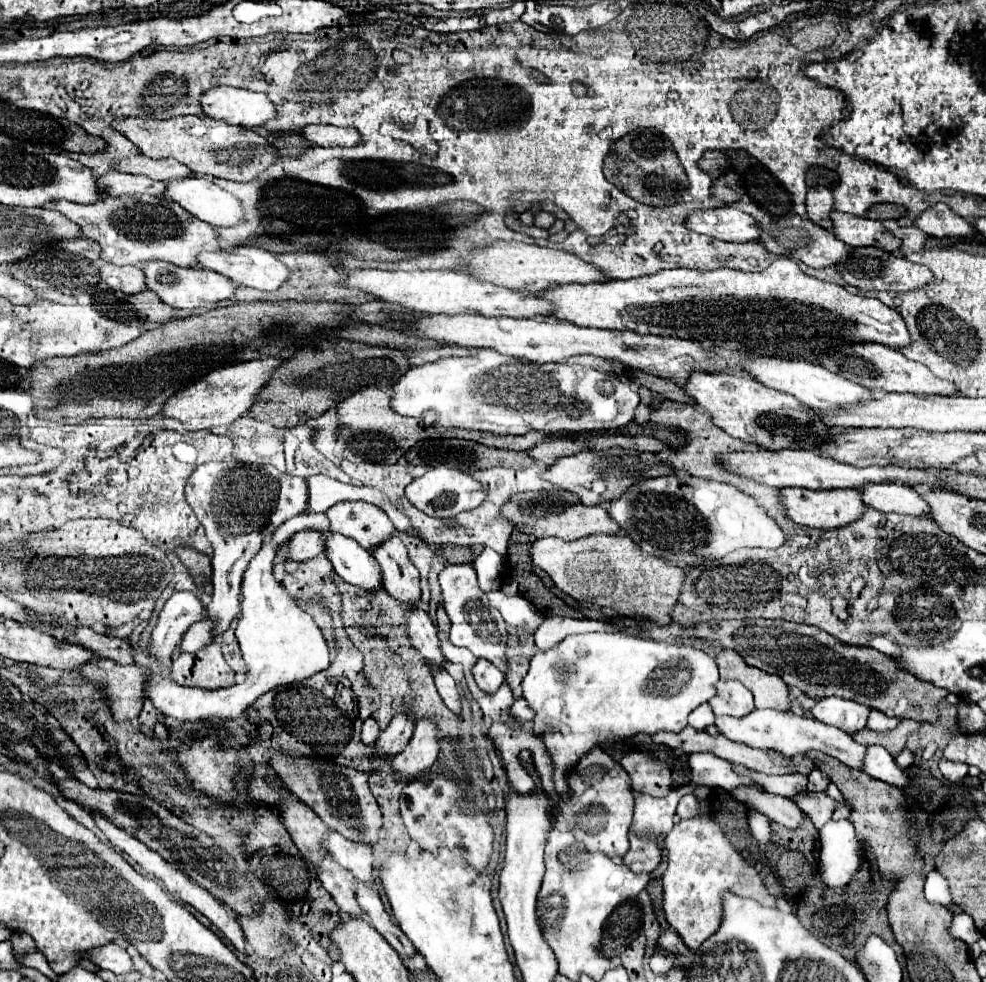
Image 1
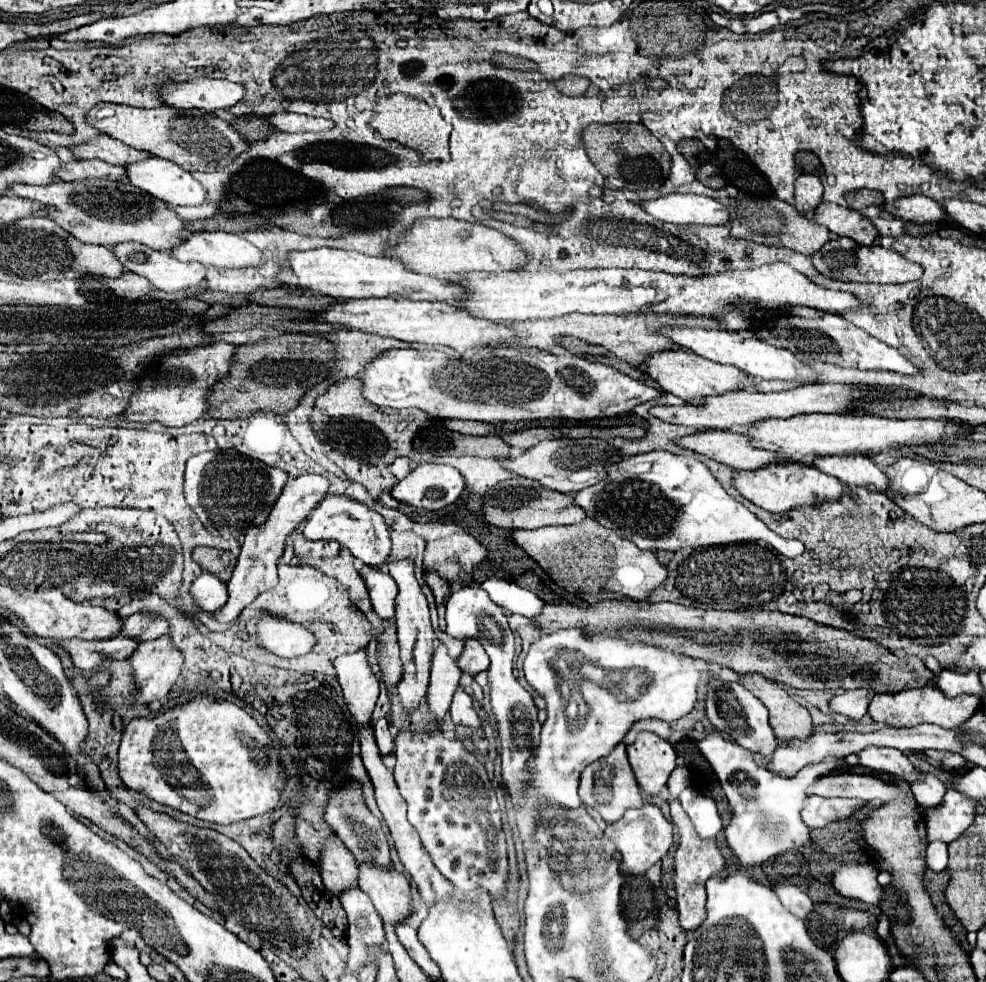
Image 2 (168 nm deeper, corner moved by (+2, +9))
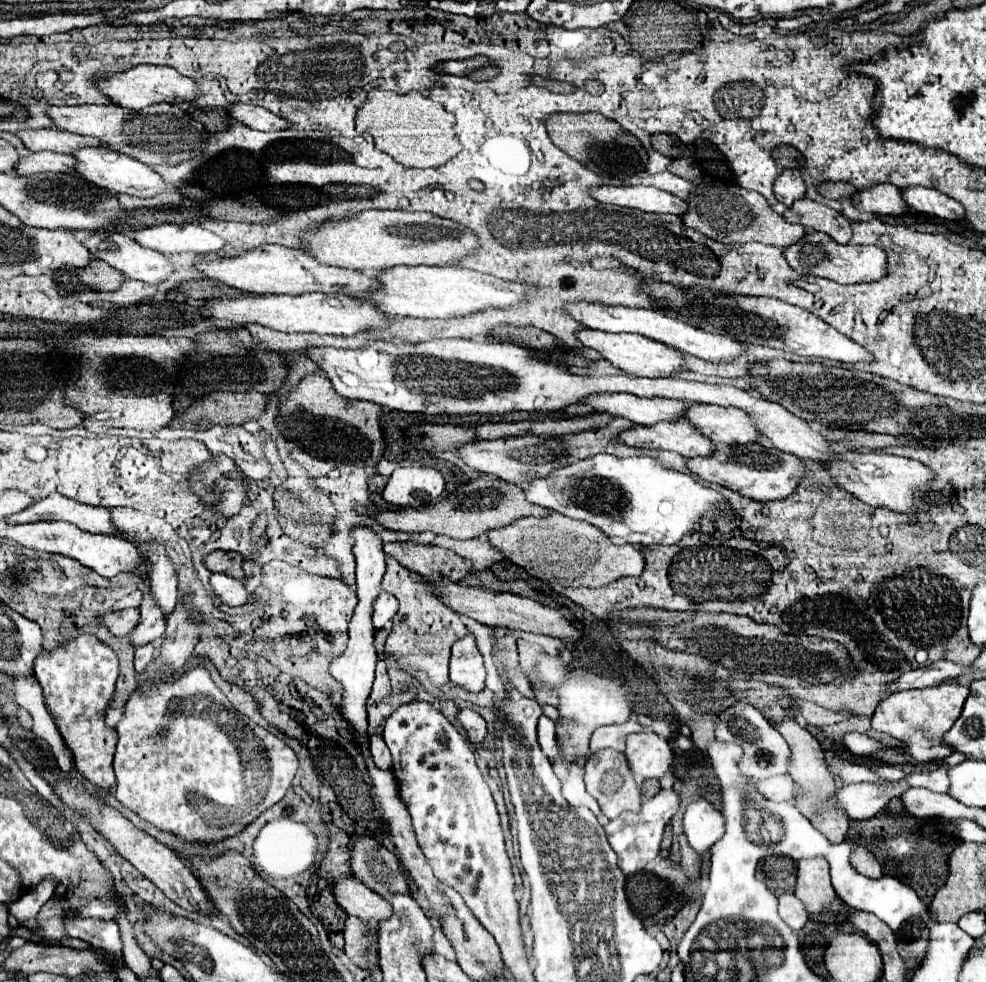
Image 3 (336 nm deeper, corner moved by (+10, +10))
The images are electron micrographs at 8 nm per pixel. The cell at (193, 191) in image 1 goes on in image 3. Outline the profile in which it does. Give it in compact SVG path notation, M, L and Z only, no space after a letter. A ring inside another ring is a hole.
M97 146L97 148L77 148L75 152L71 152L71 156L77 160L75 164L75 172L81 174L85 180L105 188L105 190L111 190L111 192L123 192L123 194L131 194L131 196L141 196L141 198L151 198L155 194L161 194L167 184L163 182L163 178L153 172L147 164L139 162L139 160L133 160L125 154L119 154L111 148L105 148L105 146Z

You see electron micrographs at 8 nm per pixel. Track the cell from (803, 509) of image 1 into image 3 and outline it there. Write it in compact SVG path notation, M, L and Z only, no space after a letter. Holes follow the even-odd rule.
M741 444L741 446L717 446L709 456L695 456L685 462L691 474L701 476L707 482L721 484L729 490L739 492L741 496L753 498L757 502L769 502L787 498L795 492L799 480L807 470L801 466L799 458L779 452L775 448L763 448L761 444Z

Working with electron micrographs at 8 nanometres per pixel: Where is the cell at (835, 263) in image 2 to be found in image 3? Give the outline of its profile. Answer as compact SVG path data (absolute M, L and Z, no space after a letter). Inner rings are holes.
M807 232L799 242L787 246L783 250L789 266L803 276L819 276L829 278L839 284L859 284L859 282L875 282L885 276L887 256L877 246L859 246L859 244L837 244L823 232Z

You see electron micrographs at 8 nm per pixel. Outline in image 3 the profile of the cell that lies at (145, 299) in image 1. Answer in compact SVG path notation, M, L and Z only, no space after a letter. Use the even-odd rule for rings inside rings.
M91 260L85 268L77 268L75 272L77 272L79 280L93 290L109 292L109 290L119 288L123 282L123 274L101 260Z

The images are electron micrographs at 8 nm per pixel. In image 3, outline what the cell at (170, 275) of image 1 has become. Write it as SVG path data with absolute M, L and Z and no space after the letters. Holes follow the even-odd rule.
M95 232L83 240L83 246L87 246L93 258L107 262L109 266L113 266L115 270L123 272L127 278L133 278L133 280L141 280L147 284L159 284L173 272L171 262L163 254L139 246L135 240L131 240L129 236L121 232Z

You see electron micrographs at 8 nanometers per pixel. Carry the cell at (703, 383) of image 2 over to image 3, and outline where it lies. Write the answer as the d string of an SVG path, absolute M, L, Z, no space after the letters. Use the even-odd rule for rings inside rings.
M581 328L575 332L577 340L591 350L597 350L607 362L611 362L615 368L623 370L629 376L645 376L645 378L665 378L671 376L679 370L685 370L683 360L679 352L671 346L665 346L661 342L649 340L639 334L609 334L601 330L591 330L591 328Z

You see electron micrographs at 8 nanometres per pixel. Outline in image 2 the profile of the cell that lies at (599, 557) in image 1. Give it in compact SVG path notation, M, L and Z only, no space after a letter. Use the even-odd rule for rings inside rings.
M585 519L577 525L565 525L565 527L541 527L535 531L513 531L513 539L519 547L525 549L529 557L533 557L543 571L565 591L569 593L621 593L635 601L647 601L649 593L655 591L663 581L667 579L667 569L657 561L657 555L653 551L643 551L637 545L631 545L631 541L619 537L613 529L605 529L595 519Z

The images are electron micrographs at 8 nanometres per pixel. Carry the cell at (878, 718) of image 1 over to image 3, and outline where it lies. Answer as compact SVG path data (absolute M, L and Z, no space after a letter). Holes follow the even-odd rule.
M943 682L931 688L895 692L877 706L873 714L873 728L907 744L907 750L915 762L943 760L953 752L953 748L943 742L943 734L959 718L967 696L969 696L969 688L957 682Z

